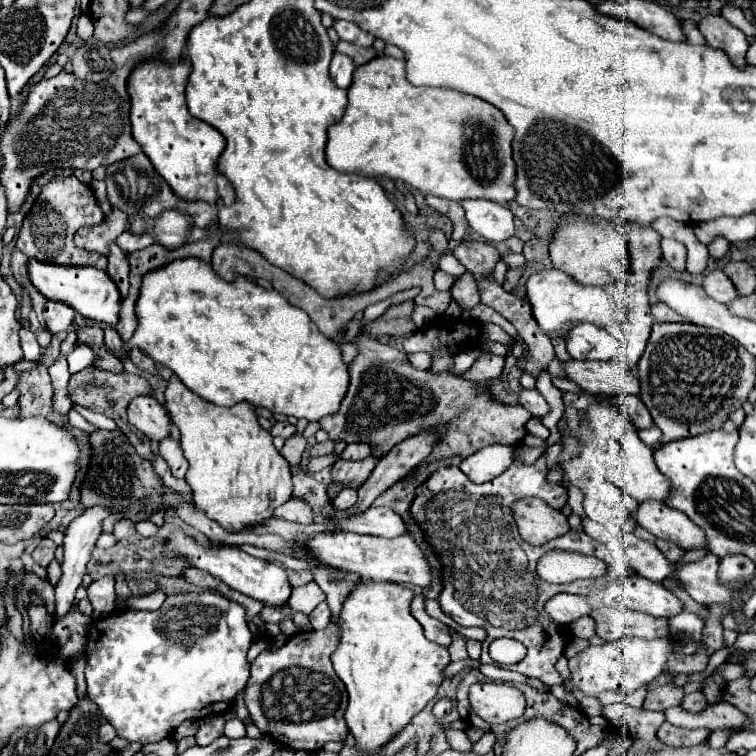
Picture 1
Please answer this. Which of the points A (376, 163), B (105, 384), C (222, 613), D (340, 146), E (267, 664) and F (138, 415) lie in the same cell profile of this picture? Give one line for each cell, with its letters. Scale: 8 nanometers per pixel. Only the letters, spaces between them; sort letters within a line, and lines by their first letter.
A D
B
C
E
F

